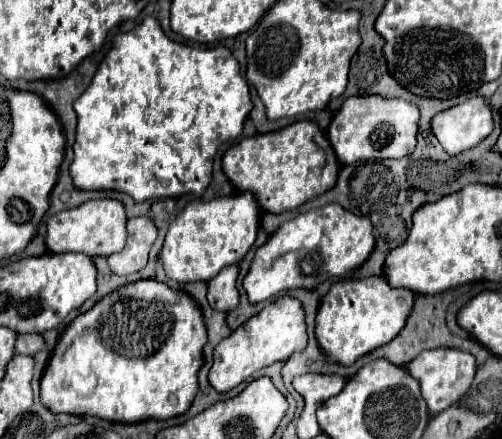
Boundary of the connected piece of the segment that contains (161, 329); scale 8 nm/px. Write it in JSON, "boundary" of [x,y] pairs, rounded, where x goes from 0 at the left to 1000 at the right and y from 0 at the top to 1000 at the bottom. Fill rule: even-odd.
{"boundary":[[[289,636],[289,640],[269,640],[257,649],[237,654],[233,663],[209,672],[201,686],[193,686],[173,713],[157,718],[137,745],[133,754],[122,763],[94,836],[90,850],[82,859],[82,918],[110,941],[141,941],[141,945],[185,945],[209,959],[225,959],[225,964],[277,964],[277,959],[321,959],[321,954],[337,954],[349,945],[365,945],[376,923],[384,918],[388,900],[392,900],[392,850],[404,831],[404,790],[412,781],[412,754],[404,740],[404,713],[392,699],[392,690],[365,663],[349,663],[341,654],[333,654],[329,645],[317,645],[309,636]]]}

